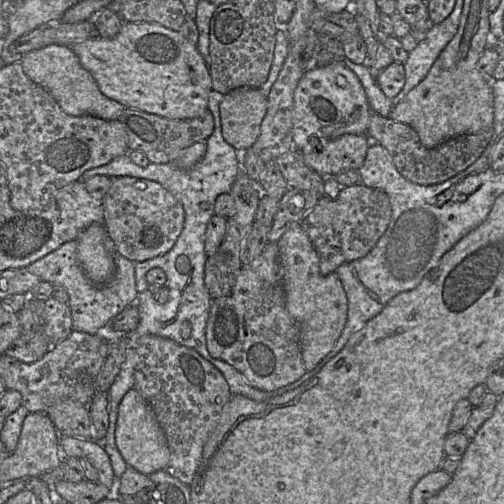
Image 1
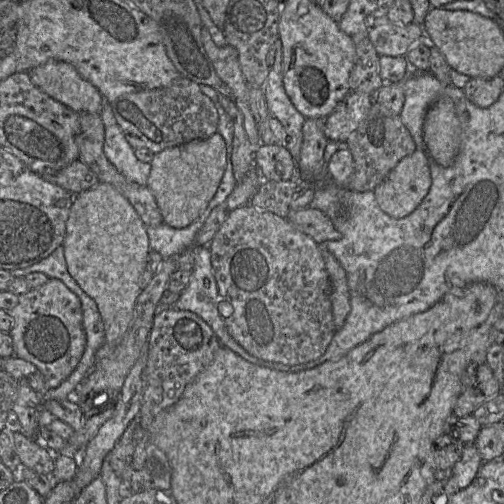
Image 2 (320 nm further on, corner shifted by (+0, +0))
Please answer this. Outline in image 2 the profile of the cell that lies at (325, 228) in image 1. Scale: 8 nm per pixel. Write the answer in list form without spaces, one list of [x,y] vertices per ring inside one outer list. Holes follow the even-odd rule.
[[[307,207],[291,212],[287,220],[318,244],[339,240],[342,234],[334,227],[331,219],[321,210]]]

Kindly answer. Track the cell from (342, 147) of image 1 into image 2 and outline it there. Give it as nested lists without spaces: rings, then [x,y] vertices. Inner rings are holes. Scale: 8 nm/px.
[[[350,90],[324,119],[324,133],[327,139],[345,143],[369,114],[372,102],[373,95]]]

